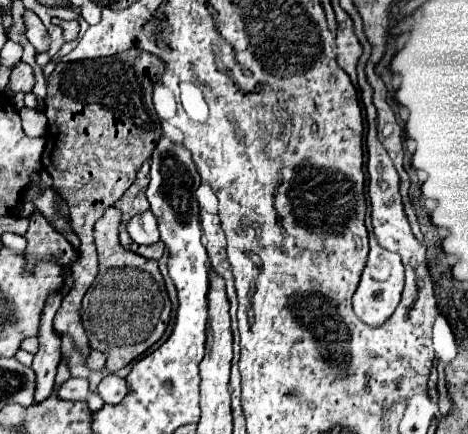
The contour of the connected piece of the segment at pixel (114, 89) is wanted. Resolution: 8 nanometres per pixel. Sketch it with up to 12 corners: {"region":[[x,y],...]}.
{"region":[[163,61],[59,63],[43,169],[79,237],[53,327],[91,353],[93,225],[161,139]]}

